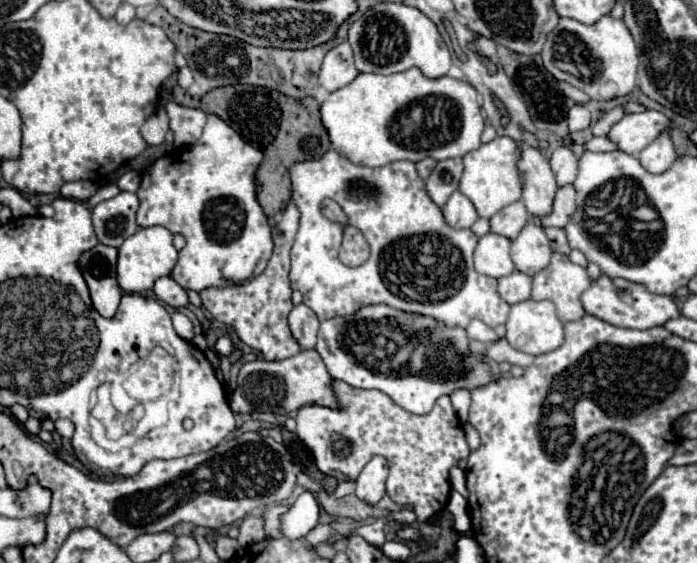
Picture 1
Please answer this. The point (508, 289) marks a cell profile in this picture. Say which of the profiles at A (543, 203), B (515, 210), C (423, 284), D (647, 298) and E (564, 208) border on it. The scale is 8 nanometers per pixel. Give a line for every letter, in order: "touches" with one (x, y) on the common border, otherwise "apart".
A: apart
B: apart
C: touches (500, 294)
D: apart
E: apart

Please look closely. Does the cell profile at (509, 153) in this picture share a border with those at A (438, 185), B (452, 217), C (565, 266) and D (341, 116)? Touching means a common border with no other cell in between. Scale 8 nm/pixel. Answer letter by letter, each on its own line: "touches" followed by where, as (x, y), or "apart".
A: touches (462, 172)
B: touches (470, 201)
C: apart
D: touches (472, 150)

